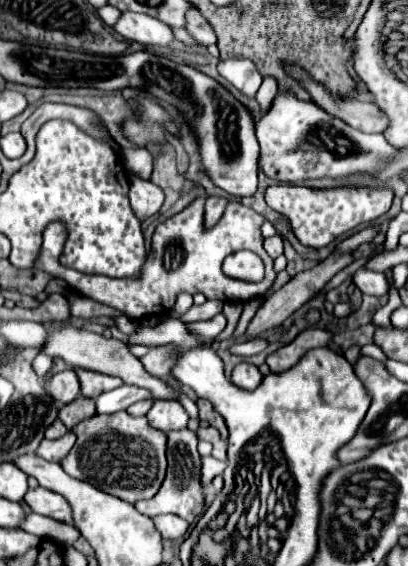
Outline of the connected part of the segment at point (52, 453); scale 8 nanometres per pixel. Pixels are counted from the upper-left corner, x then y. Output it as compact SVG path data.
M67 432L67 436L59 438L59 440L41 440L39 448L35 450L37 456L43 456L45 460L51 460L51 462L61 462L67 454L69 454L69 448L73 448L75 444L75 434L73 432Z

